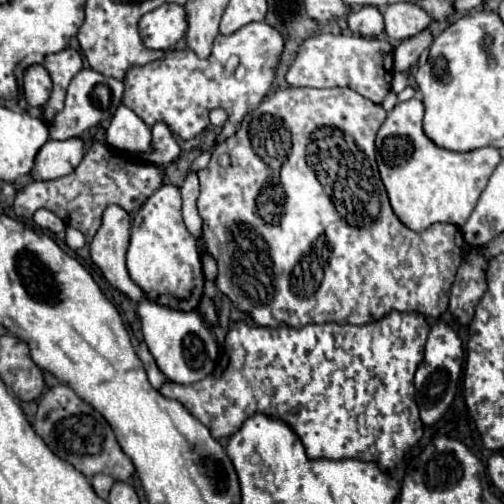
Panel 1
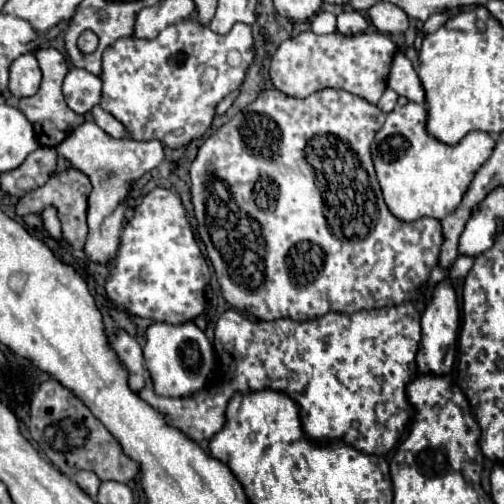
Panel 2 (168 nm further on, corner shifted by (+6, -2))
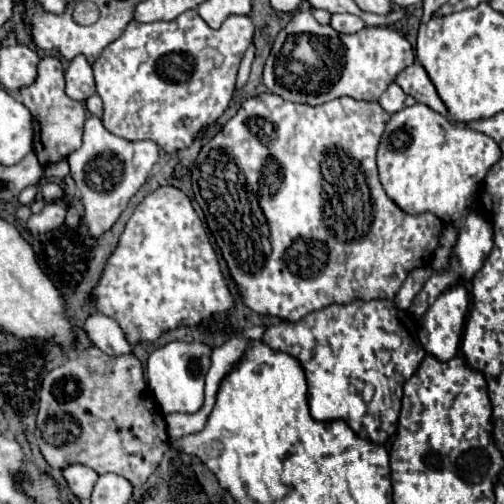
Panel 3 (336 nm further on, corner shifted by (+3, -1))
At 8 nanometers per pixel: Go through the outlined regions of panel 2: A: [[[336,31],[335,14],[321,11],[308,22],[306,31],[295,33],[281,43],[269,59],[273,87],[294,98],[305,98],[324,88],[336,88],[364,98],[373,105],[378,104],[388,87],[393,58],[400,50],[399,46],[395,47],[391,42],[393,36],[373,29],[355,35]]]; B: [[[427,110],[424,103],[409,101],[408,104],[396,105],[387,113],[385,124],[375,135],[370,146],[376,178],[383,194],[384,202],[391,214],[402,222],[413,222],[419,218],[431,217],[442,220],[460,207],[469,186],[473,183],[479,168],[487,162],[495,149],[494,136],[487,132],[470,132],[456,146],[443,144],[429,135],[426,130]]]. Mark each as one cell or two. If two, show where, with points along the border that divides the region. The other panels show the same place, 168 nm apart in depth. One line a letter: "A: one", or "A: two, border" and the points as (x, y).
A: two, border (308, 29), (319, 34), (335, 31)
B: one

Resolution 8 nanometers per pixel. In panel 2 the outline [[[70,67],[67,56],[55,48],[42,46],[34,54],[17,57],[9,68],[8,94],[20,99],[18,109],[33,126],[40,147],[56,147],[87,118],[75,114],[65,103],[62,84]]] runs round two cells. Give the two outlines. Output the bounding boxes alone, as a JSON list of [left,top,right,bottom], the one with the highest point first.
[[18,46,87,147],[8,54,42,98]]

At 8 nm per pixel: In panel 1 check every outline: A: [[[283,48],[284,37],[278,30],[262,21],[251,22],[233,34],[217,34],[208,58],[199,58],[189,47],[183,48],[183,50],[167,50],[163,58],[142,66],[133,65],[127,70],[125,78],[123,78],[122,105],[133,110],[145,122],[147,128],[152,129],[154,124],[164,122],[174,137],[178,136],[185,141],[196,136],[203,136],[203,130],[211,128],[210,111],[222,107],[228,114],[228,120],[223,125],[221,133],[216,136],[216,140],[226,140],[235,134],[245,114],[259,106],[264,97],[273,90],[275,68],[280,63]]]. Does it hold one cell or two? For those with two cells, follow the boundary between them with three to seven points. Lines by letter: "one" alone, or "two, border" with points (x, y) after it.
A: one

